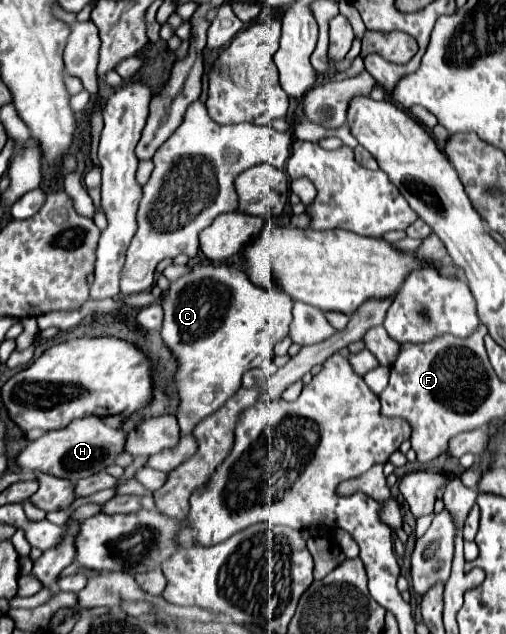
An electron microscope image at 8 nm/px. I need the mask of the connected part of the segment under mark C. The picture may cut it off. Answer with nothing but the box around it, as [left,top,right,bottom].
[161,265,293,435]

